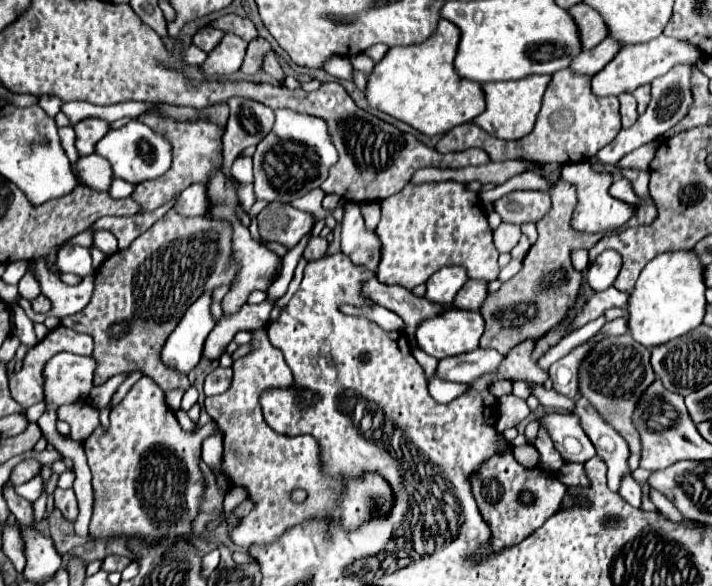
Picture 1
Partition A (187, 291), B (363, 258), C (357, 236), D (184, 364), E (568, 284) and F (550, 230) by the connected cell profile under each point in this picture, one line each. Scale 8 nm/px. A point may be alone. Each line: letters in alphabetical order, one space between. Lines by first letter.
A
B C
D
E F

